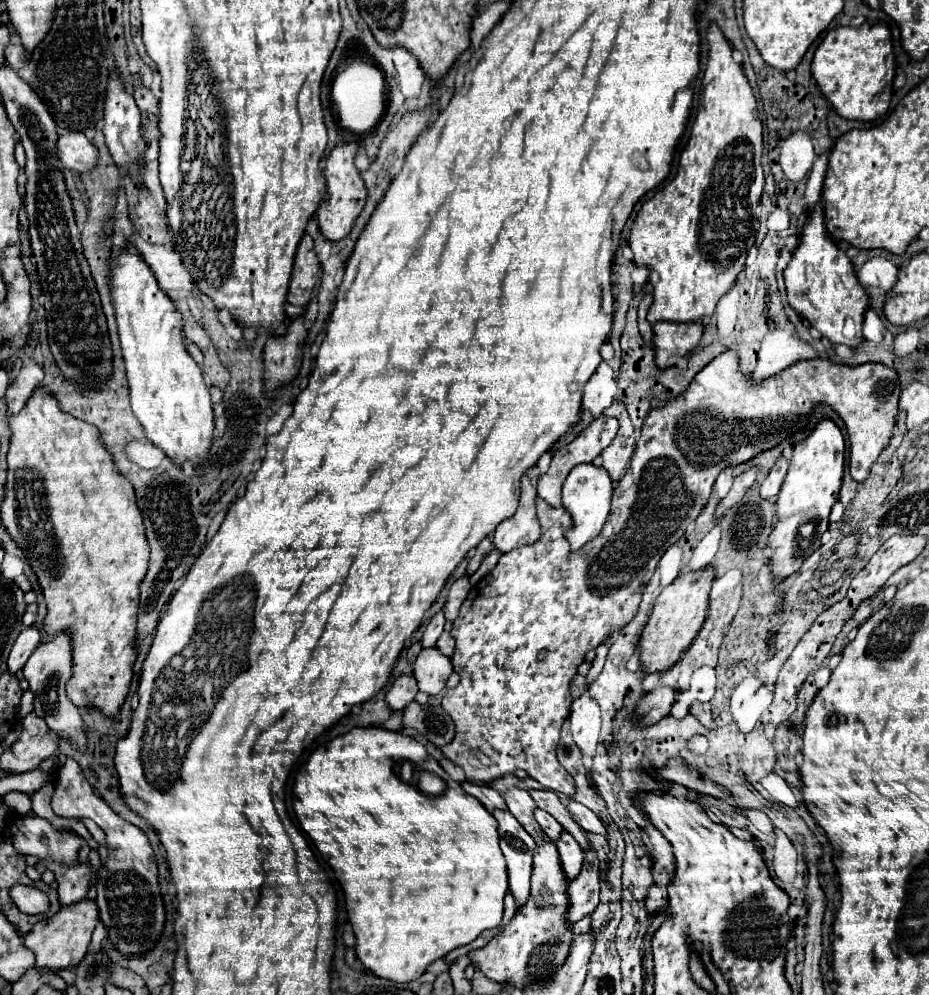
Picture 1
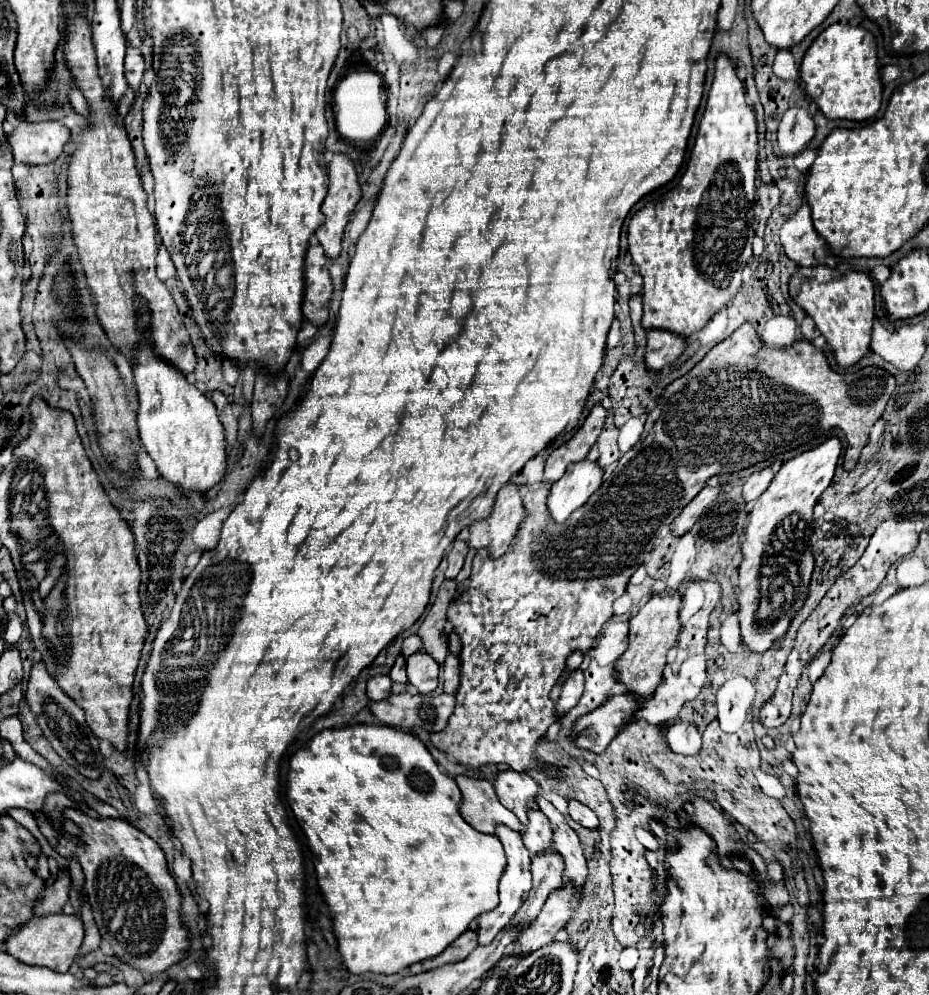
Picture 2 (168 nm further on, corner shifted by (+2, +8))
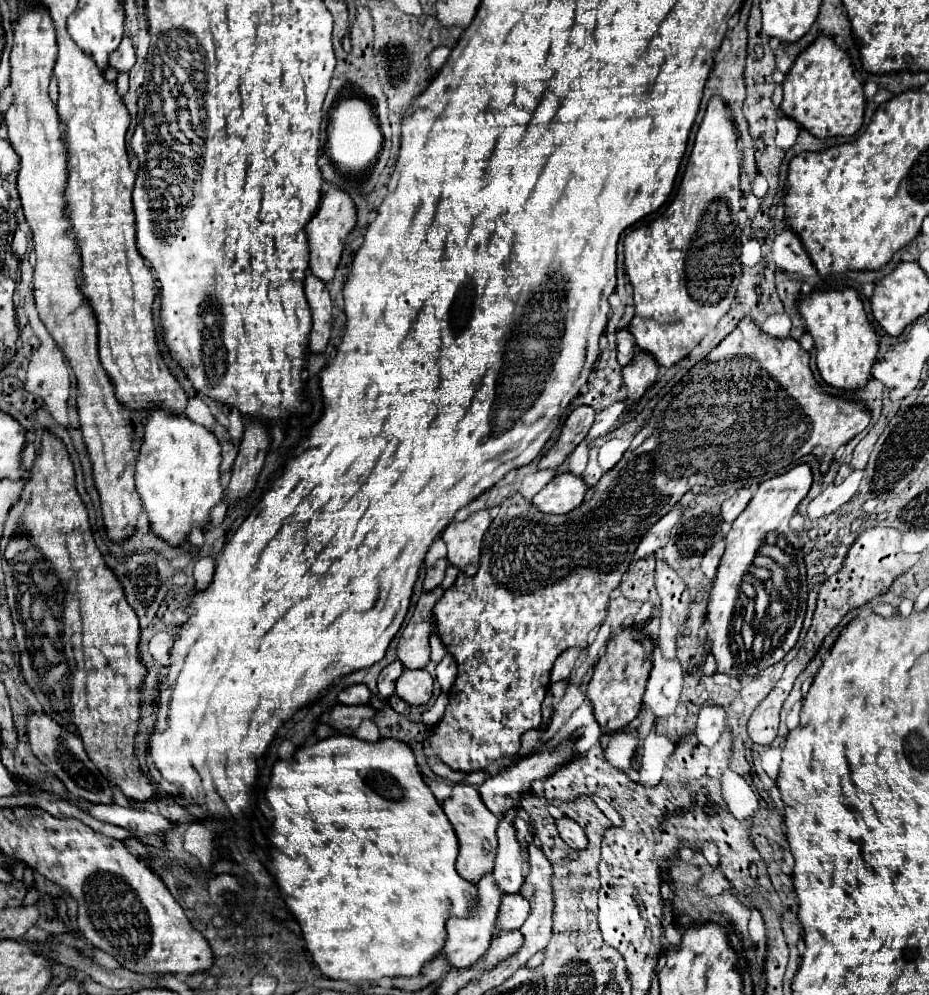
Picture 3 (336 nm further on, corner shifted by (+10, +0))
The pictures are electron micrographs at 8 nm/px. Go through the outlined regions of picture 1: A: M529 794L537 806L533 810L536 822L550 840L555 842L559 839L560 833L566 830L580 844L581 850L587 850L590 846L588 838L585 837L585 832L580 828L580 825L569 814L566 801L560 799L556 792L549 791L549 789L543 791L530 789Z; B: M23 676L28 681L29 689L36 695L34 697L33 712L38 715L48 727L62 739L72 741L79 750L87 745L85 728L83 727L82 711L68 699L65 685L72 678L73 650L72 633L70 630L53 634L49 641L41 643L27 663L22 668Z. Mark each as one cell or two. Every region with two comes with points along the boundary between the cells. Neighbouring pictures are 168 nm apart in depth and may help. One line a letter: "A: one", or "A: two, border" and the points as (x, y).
A: two, border (537, 808), (545, 810), (563, 829)
B: one

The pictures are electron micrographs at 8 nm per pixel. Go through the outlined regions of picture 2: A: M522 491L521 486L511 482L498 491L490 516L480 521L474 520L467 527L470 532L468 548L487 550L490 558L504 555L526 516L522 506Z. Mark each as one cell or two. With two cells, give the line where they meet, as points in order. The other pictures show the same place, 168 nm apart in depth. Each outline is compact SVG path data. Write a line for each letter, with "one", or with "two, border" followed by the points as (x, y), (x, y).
A: one

